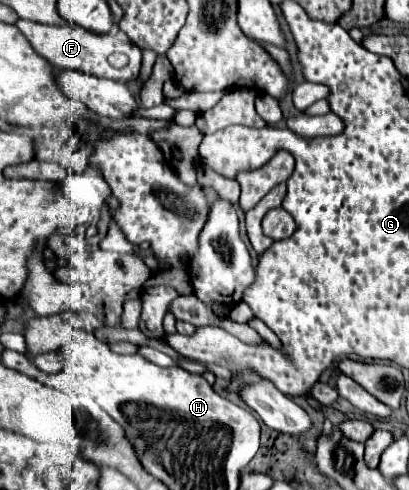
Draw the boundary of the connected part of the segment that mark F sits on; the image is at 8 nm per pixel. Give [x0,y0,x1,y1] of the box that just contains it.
[17,19,141,83]

